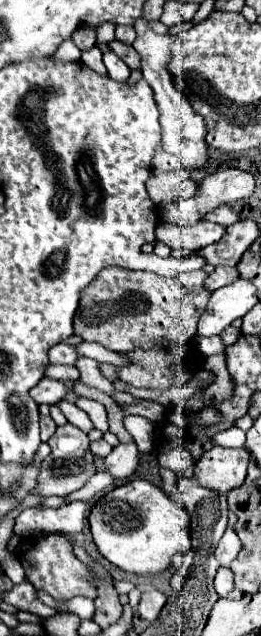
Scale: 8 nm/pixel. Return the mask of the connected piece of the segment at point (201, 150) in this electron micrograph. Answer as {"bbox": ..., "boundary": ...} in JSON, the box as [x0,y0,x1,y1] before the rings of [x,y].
{"bbox":[133,17,207,171],"boundary":[[[141,17],[135,23],[135,31],[137,31],[137,39],[133,43],[135,51],[141,55],[141,71],[143,71],[143,79],[151,85],[155,101],[157,101],[157,109],[161,113],[161,127],[163,127],[163,145],[167,151],[175,153],[181,159],[181,165],[191,171],[191,169],[201,169],[207,165],[207,143],[205,143],[205,121],[199,113],[193,111],[193,107],[189,105],[189,101],[179,93],[179,89],[173,85],[173,77],[167,69],[167,61],[169,61],[169,53],[171,47],[175,43],[175,37],[161,37],[157,33],[153,33],[147,27],[147,21]]]}

